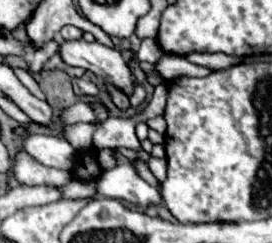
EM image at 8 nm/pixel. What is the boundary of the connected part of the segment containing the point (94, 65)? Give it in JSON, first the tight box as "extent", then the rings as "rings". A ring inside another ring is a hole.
{"extent":[61,40,137,96],"rings":[[[85,40],[63,42],[61,58],[71,66],[79,66],[83,70],[93,72],[97,78],[103,78],[105,84],[115,86],[127,96],[131,96],[135,90],[137,78],[123,60],[121,52],[115,48],[107,48],[97,42],[89,44]]]}

